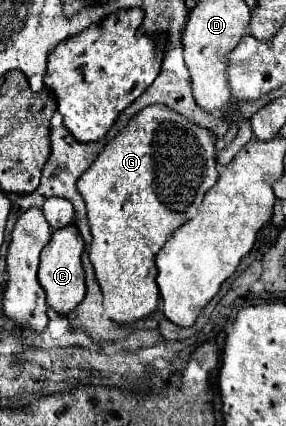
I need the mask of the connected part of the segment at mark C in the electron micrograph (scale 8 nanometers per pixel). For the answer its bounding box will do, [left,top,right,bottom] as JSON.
[39,225,85,315]

